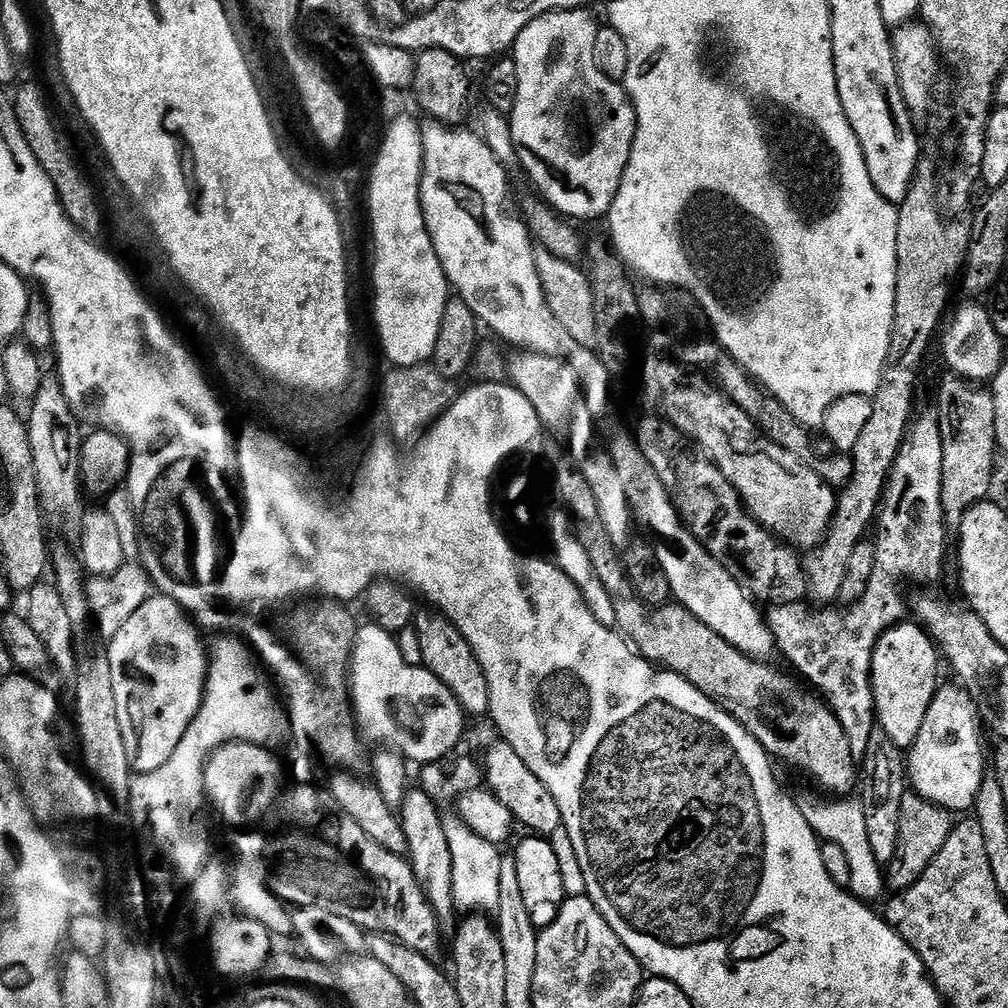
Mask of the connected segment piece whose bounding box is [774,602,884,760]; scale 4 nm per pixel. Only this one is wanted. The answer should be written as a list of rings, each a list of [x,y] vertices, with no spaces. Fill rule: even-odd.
[[[859,603],[859,608],[854,606],[846,611],[838,608],[839,606],[826,606],[823,608],[813,608],[807,606],[804,616],[812,616],[812,624],[804,624],[804,652],[792,652],[796,648],[796,636],[792,636],[792,628],[788,628],[788,640],[780,636],[780,632],[774,635],[777,651],[791,663],[816,687],[825,690],[823,699],[839,719],[840,725],[846,730],[847,737],[852,744],[852,756],[857,760],[865,759],[868,755],[870,738],[876,727],[876,700],[872,690],[872,662],[873,654],[876,651],[878,641],[883,636],[884,625],[882,626],[881,604]],[[816,616],[824,616],[820,620],[820,628],[816,628]]]

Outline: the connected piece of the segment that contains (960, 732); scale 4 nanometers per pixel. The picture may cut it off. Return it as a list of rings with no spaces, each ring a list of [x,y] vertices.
[[[947,682],[937,687],[936,696],[926,714],[926,722],[906,756],[908,780],[911,787],[912,784],[916,787],[913,788],[915,795],[953,814],[964,812],[967,808],[969,811],[975,805],[986,775],[976,704],[967,692],[969,689],[964,688],[955,688]]]

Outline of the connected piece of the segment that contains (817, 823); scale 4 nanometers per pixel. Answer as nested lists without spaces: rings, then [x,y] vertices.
[[[812,800],[799,801],[801,812],[804,813],[806,822],[815,830],[821,841],[829,840],[837,844],[844,851],[844,860],[848,863],[847,887],[858,900],[873,902],[886,889],[886,876],[882,866],[874,858],[874,850],[870,846],[870,834],[866,834],[866,814],[864,813],[865,801],[848,800],[845,804],[834,804],[831,807],[820,806]]]

